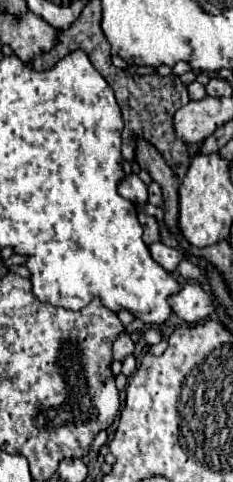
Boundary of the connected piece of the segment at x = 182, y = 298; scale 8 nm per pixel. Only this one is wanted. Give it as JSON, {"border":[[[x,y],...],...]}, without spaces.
{"border":[[[184,283],[178,293],[168,297],[168,303],[186,323],[198,323],[214,311],[212,299],[196,283]]]}

